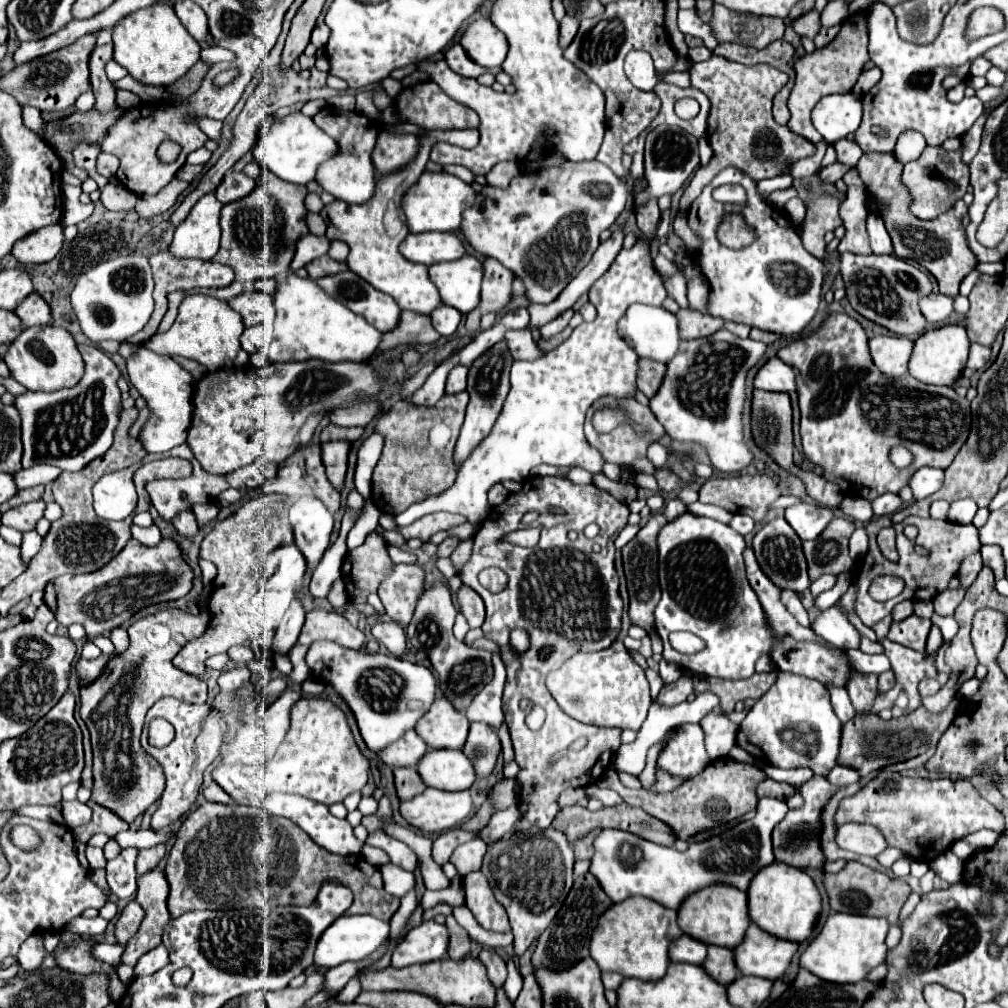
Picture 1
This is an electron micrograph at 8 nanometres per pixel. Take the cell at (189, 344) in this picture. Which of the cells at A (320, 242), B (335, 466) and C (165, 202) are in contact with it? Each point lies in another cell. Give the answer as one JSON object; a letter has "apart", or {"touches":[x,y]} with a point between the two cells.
{"A":"apart","B":"apart","C":"apart"}

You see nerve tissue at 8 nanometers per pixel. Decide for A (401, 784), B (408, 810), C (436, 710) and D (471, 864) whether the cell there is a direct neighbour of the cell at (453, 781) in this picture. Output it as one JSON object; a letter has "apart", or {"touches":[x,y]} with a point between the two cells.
{"A":{"touches":[420,777]},"B":{"touches":[447,790]},"C":{"touches":[445,748]},"D":"apart"}

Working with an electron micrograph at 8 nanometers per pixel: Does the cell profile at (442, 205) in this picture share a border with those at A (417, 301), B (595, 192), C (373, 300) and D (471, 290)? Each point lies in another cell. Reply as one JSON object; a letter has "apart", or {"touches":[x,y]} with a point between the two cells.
{"A":{"touches":[410,187]},"B":{"touches":[464,210]},"C":"apart","D":"apart"}

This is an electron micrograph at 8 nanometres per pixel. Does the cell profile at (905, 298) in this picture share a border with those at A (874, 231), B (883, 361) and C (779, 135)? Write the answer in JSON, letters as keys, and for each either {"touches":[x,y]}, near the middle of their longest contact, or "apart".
{"A":{"touches":[882,254]},"B":{"touches":[902,335]},"C":"apart"}

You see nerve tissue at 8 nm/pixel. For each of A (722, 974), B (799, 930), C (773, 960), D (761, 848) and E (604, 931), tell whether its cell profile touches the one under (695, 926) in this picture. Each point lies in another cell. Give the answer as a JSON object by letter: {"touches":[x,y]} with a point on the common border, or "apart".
{"A":{"touches":[719,945]},"B":{"touches":[747,907]},"C":{"touches":[742,937]},"D":{"touches":[709,885]},"E":{"touches":[677,923]}}

